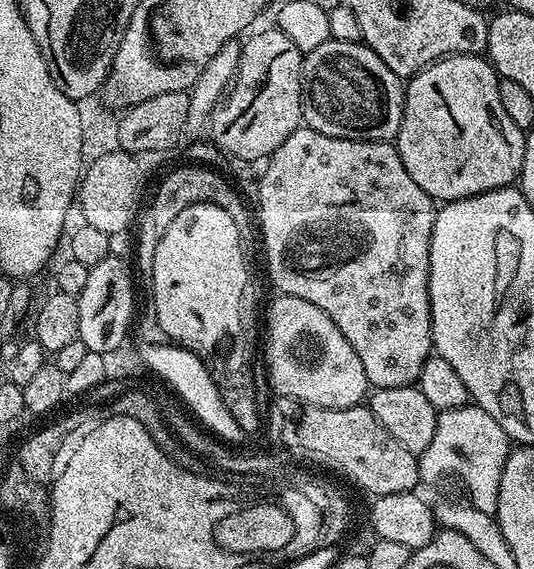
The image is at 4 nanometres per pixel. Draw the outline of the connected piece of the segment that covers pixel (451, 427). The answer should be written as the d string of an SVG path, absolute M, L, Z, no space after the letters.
M475 404L453 410L441 410L436 416L434 440L430 448L418 455L420 476L425 483L432 482L442 474L453 474L464 481L470 502L491 515L498 508L498 488L502 480L502 468L510 453L510 439L506 432L486 411Z

